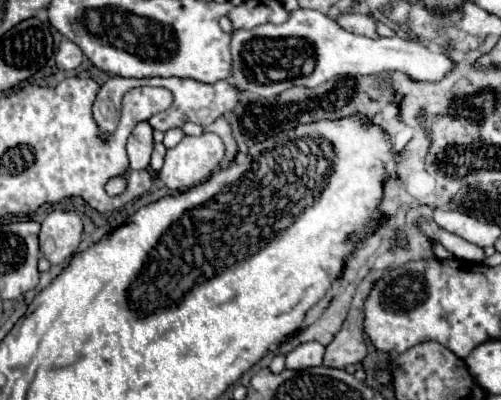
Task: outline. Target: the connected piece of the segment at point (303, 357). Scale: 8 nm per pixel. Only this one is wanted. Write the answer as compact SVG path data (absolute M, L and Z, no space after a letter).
M302 343L294 351L286 355L286 367L288 369L306 369L306 367L318 367L324 359L324 345L322 343Z

